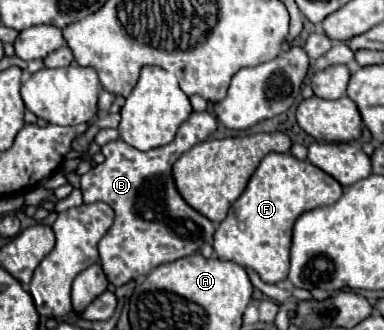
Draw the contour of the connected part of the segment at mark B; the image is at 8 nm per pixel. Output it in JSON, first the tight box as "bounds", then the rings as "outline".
{"bounds":[81,110,217,286],"outline":[[[211,110],[193,112],[179,126],[171,144],[149,152],[133,150],[119,138],[101,148],[105,154],[103,164],[97,164],[81,176],[83,202],[105,202],[115,210],[113,226],[99,242],[101,266],[111,284],[123,286],[131,280],[145,278],[153,268],[191,256],[203,244],[213,242],[215,224],[183,200],[173,180],[173,164],[183,152],[209,138],[217,130],[217,124]]]}

